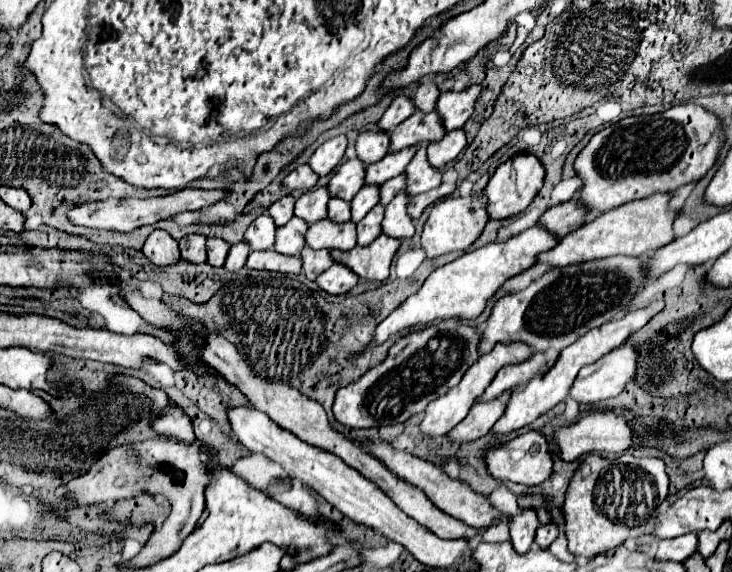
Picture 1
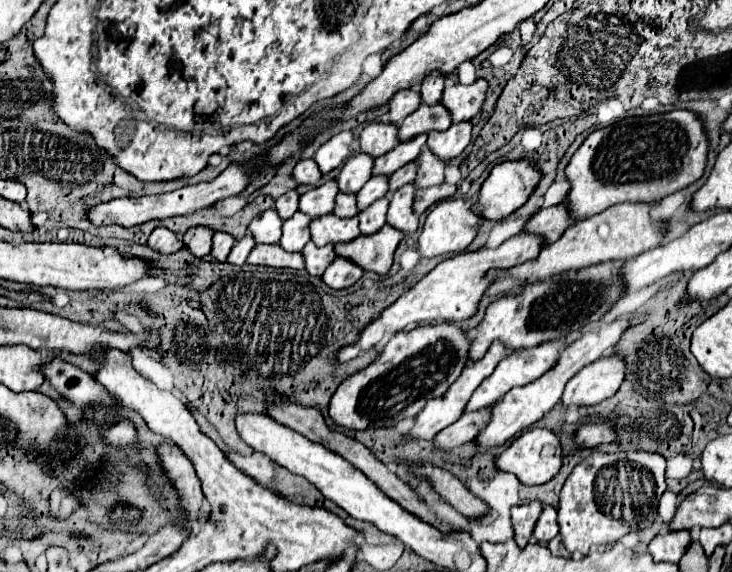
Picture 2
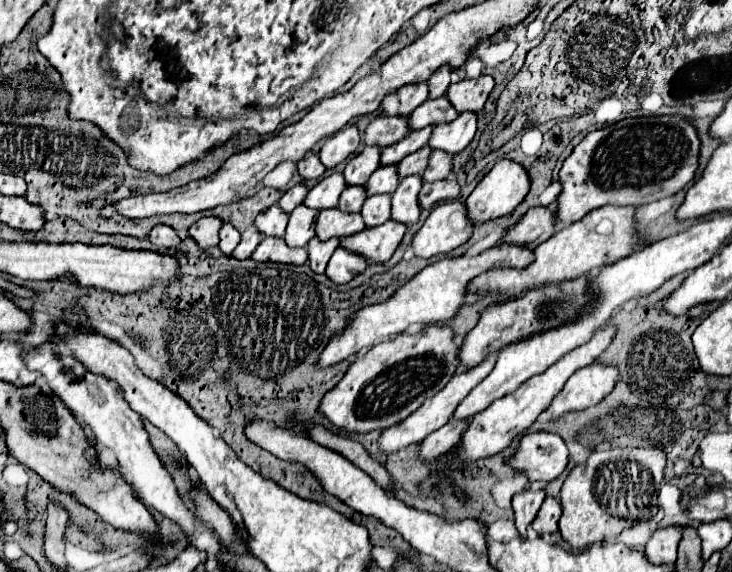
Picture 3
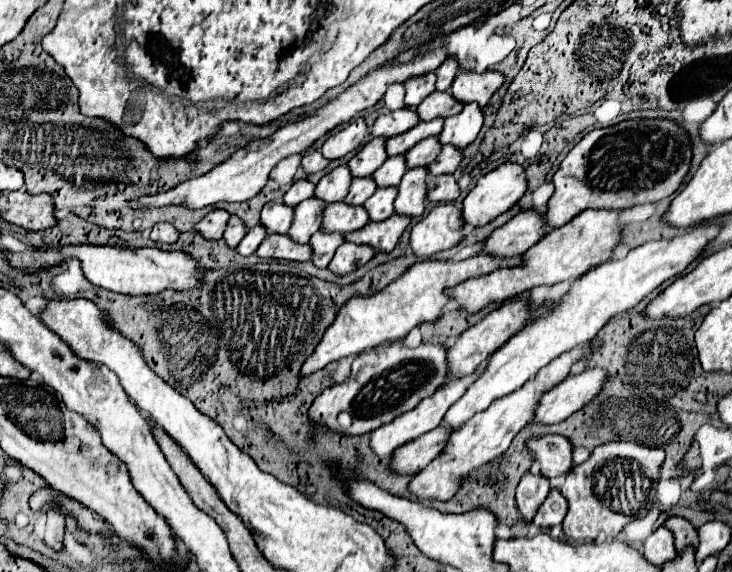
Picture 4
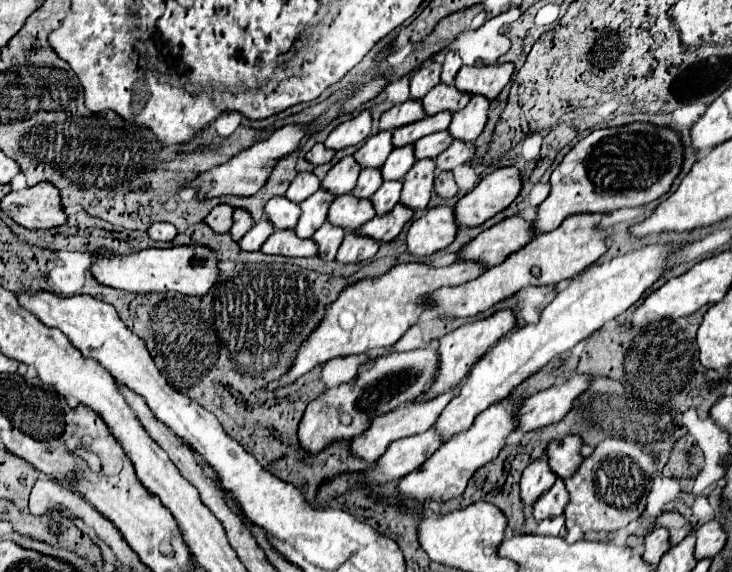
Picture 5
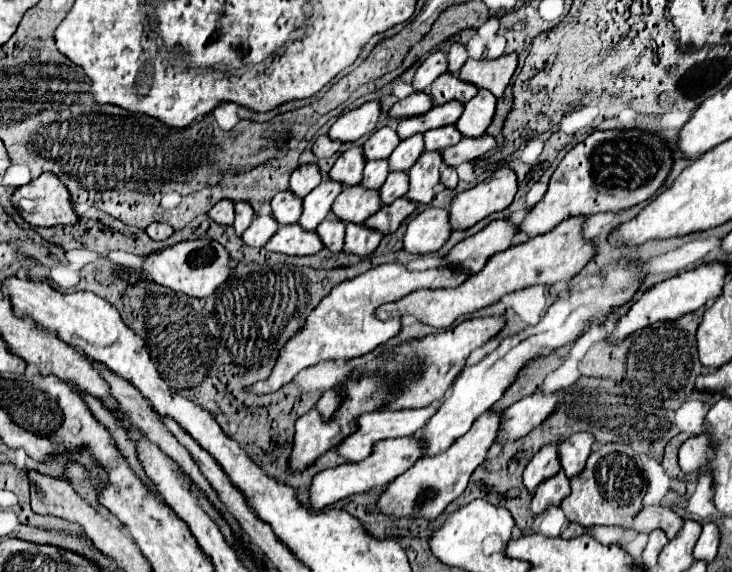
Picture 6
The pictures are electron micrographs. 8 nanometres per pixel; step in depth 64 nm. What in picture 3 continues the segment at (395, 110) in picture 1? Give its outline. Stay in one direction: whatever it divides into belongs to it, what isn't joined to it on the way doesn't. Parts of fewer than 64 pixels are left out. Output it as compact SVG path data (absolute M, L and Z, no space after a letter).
M428 82L420 84L406 84L404 88L398 90L400 94L400 110L398 114L410 114L420 102L428 98Z

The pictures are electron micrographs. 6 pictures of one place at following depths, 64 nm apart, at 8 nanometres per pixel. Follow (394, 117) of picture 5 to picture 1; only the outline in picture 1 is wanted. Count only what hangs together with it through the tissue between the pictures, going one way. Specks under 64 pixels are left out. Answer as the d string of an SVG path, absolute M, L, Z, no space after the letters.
M362 130L356 140L356 154L366 164L378 162L390 150L390 134L384 130Z

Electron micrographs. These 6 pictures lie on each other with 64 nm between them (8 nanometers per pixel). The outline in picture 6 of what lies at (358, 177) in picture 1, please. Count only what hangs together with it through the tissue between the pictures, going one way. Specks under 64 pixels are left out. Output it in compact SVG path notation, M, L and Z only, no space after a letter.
M384 126L376 132L372 132L370 138L364 142L364 156L366 156L366 160L388 158L398 144L400 144L398 132L390 126Z

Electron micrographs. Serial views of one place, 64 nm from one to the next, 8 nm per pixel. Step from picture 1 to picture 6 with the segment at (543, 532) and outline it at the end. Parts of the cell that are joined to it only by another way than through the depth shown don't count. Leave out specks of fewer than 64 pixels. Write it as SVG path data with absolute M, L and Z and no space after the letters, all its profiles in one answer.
M560 470L558 474L546 478L544 482L538 484L536 494L532 498L532 512L540 514L544 512L550 504L560 504L560 500L564 496L568 496L568 488L570 488L570 478L564 474L564 470Z

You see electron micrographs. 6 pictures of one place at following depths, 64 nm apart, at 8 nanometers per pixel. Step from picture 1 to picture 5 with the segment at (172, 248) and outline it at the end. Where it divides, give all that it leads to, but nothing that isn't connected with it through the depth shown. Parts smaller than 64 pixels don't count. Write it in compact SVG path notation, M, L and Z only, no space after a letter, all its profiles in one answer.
M156 222L148 230L148 236L152 240L162 240L162 242L170 242L176 234L178 234L178 230L172 224L168 224L168 222Z

